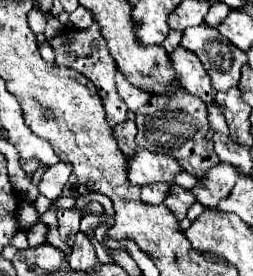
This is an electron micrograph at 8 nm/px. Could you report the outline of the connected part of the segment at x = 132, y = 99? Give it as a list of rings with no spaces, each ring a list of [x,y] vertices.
[[[117,71],[115,79],[117,79],[119,95],[121,95],[121,97],[123,97],[123,101],[129,105],[129,111],[137,111],[141,105],[145,105],[145,103],[149,101],[149,97],[151,97],[151,95],[149,95],[147,91],[143,91],[143,89],[133,87],[133,85],[125,79],[125,75],[123,75],[121,71]]]

